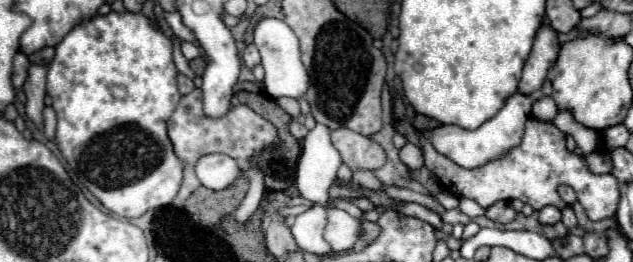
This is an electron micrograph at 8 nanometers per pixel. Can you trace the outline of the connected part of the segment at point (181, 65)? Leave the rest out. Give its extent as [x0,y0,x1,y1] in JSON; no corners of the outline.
[173,38,196,79]

